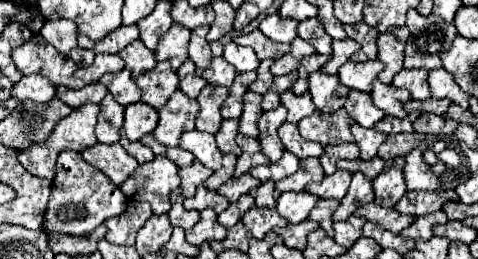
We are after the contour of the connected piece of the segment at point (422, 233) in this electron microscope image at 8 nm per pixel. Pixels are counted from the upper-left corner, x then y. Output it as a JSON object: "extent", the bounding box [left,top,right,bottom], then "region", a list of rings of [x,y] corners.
{"extent":[400,211,446,241],"region":[[[436,211],[430,215],[422,215],[418,219],[414,219],[414,223],[410,227],[406,227],[400,235],[402,237],[410,237],[414,241],[428,241],[432,237],[432,227],[438,223],[446,223],[446,213],[444,211]]]}

